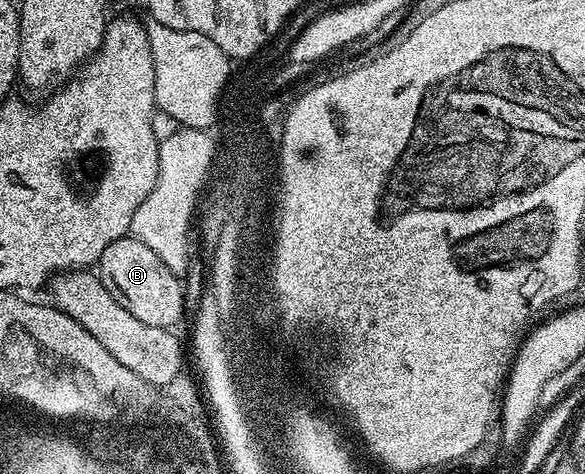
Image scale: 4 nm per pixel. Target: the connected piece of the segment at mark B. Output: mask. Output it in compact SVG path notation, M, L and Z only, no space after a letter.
M127 237L112 241L112 245L108 245L98 258L96 271L108 293L112 293L112 297L116 297L116 301L132 313L132 317L144 321L144 325L174 329L182 314L187 314L183 280L172 274L164 261L160 261L160 257L156 257L156 253L140 239Z

